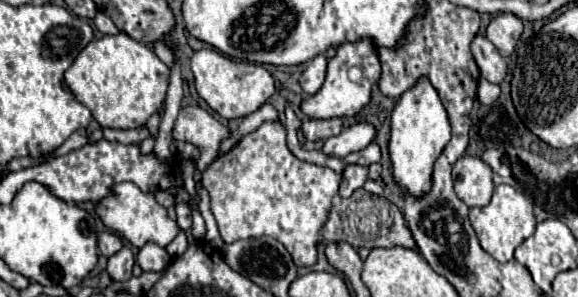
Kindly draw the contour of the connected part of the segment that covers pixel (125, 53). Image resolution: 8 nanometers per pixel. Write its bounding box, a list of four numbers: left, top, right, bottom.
[65,32,169,128]

